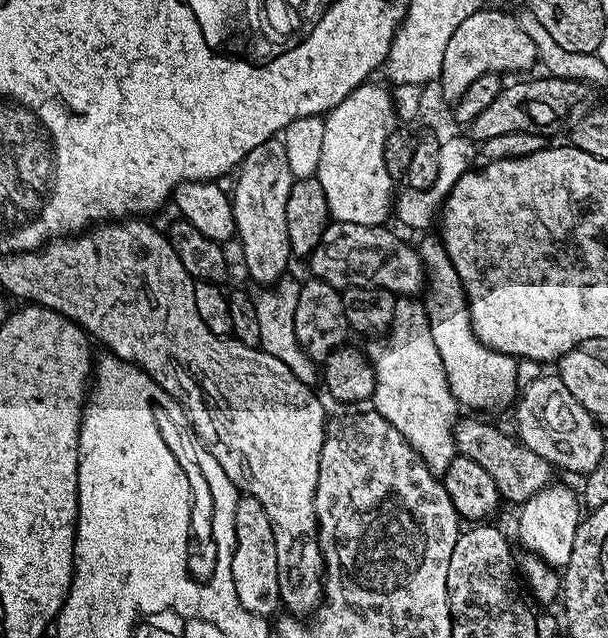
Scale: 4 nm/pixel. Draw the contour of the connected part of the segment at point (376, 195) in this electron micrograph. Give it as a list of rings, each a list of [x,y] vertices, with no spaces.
[[[374,80],[359,85],[341,104],[337,104],[323,118],[325,140],[321,140],[321,157],[318,160],[318,172],[315,180],[321,184],[325,200],[329,206],[329,216],[336,222],[365,224],[366,226],[384,225],[393,212],[393,195],[395,182],[393,175],[385,166],[385,140],[396,129],[395,101],[391,99],[391,90],[378,86]]]

